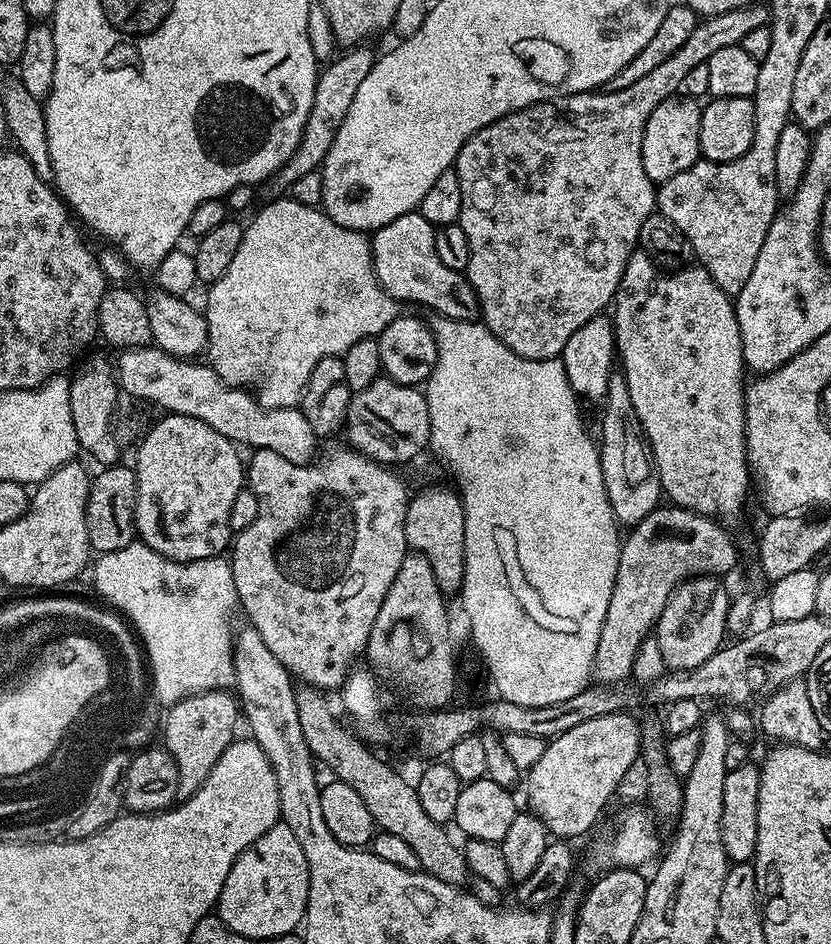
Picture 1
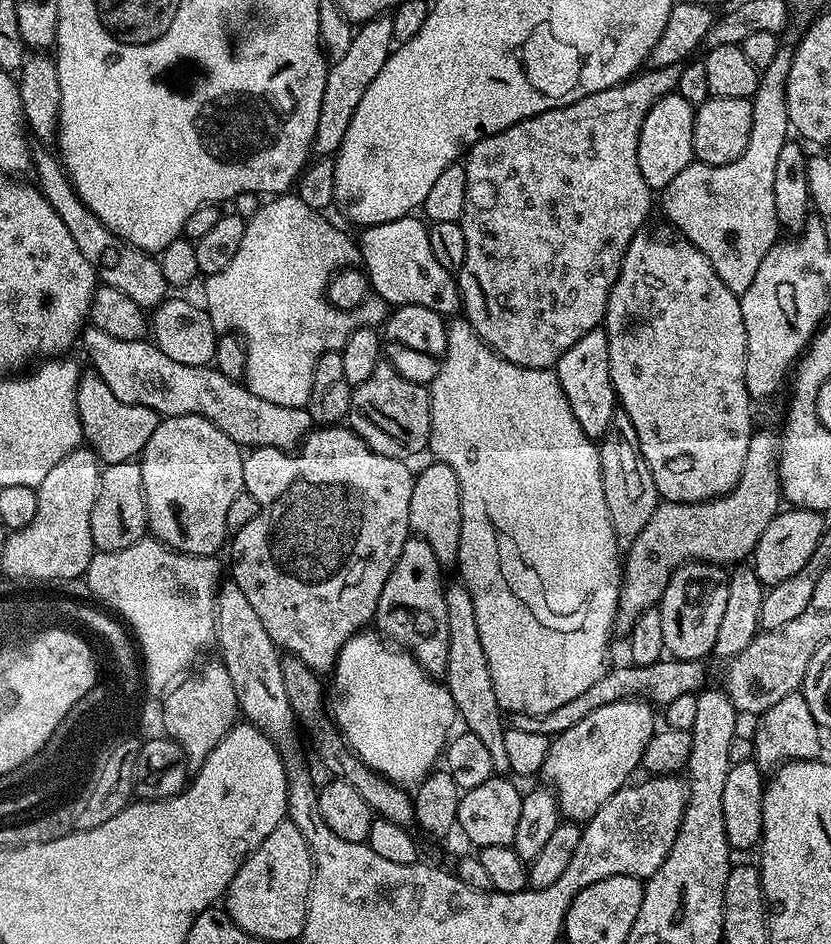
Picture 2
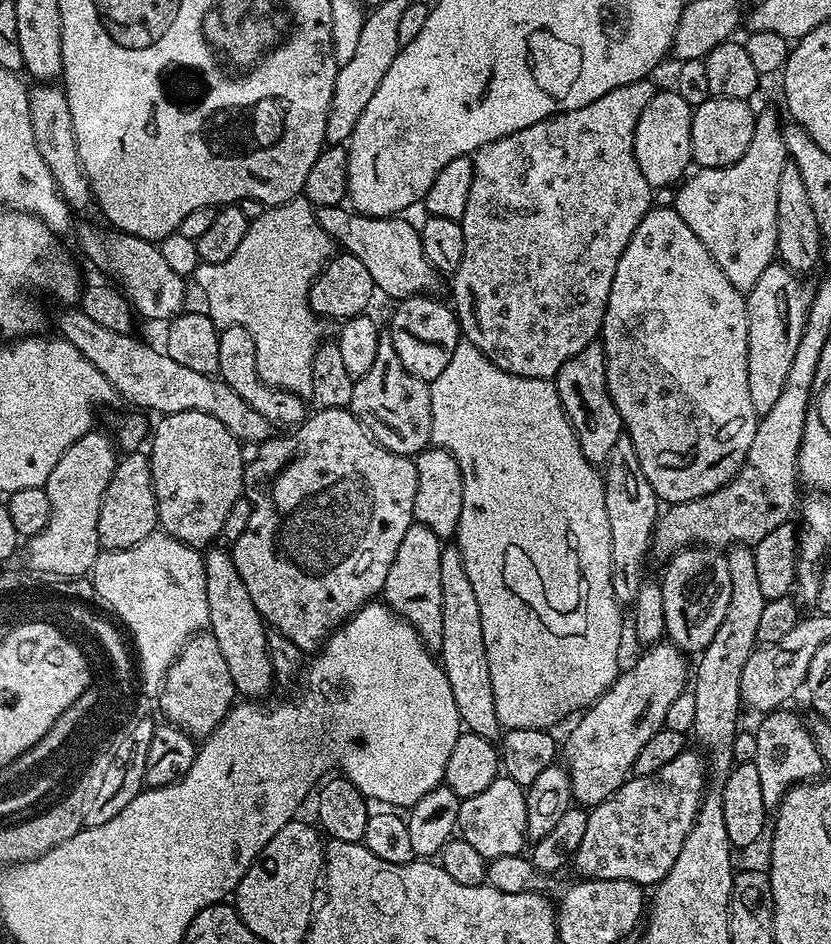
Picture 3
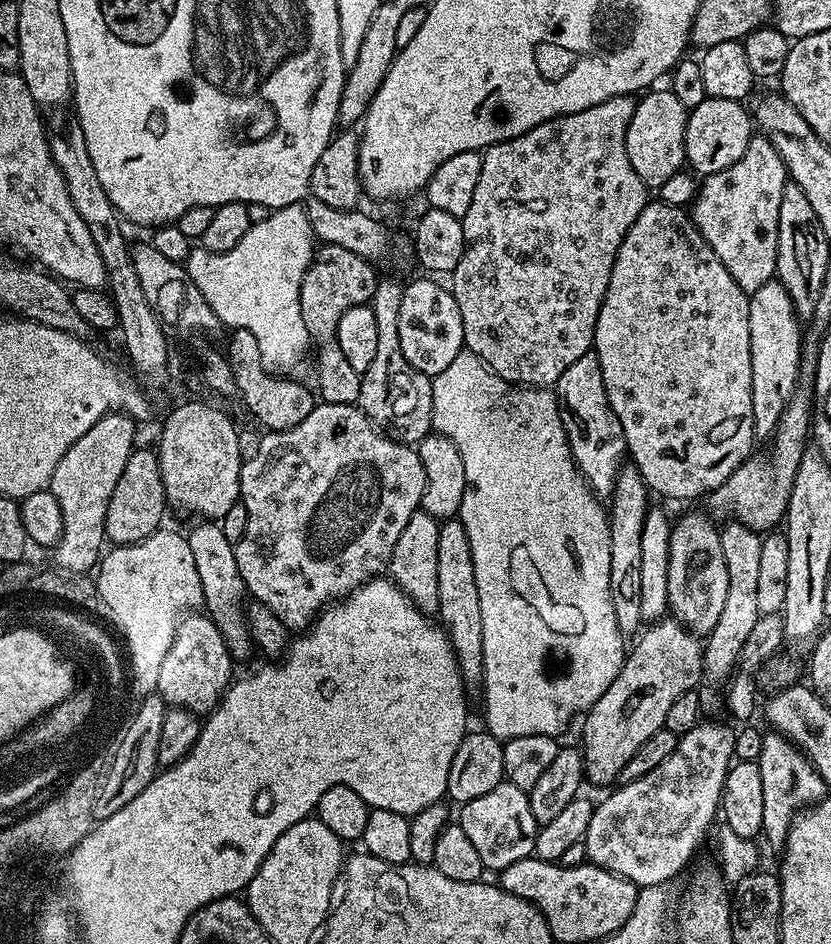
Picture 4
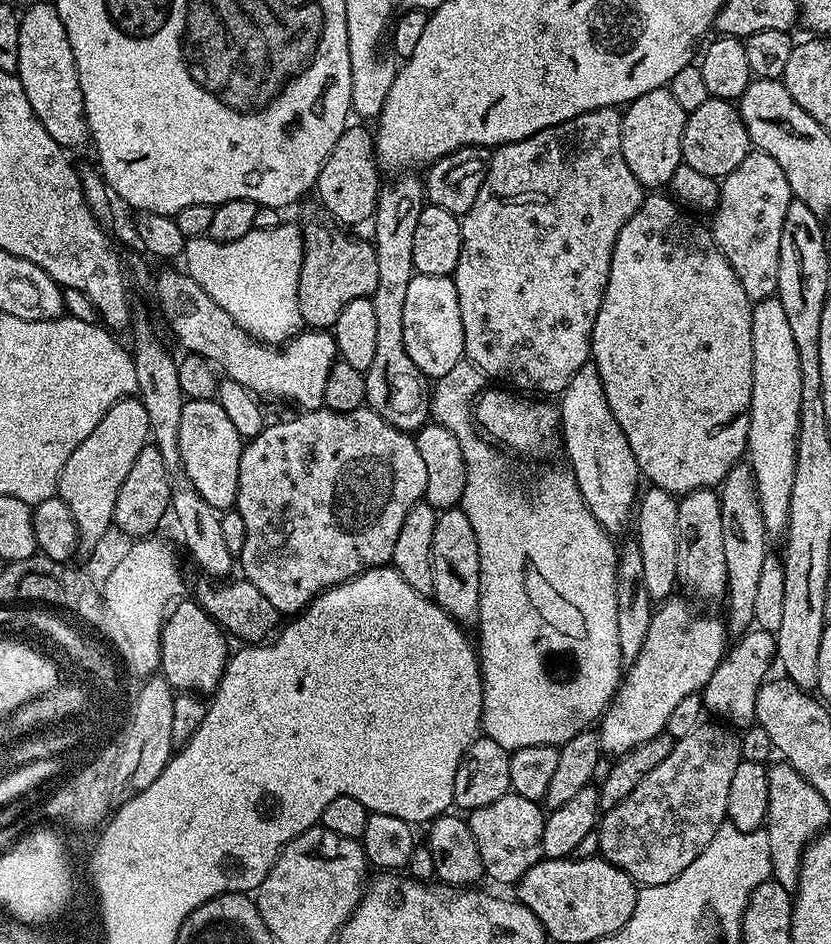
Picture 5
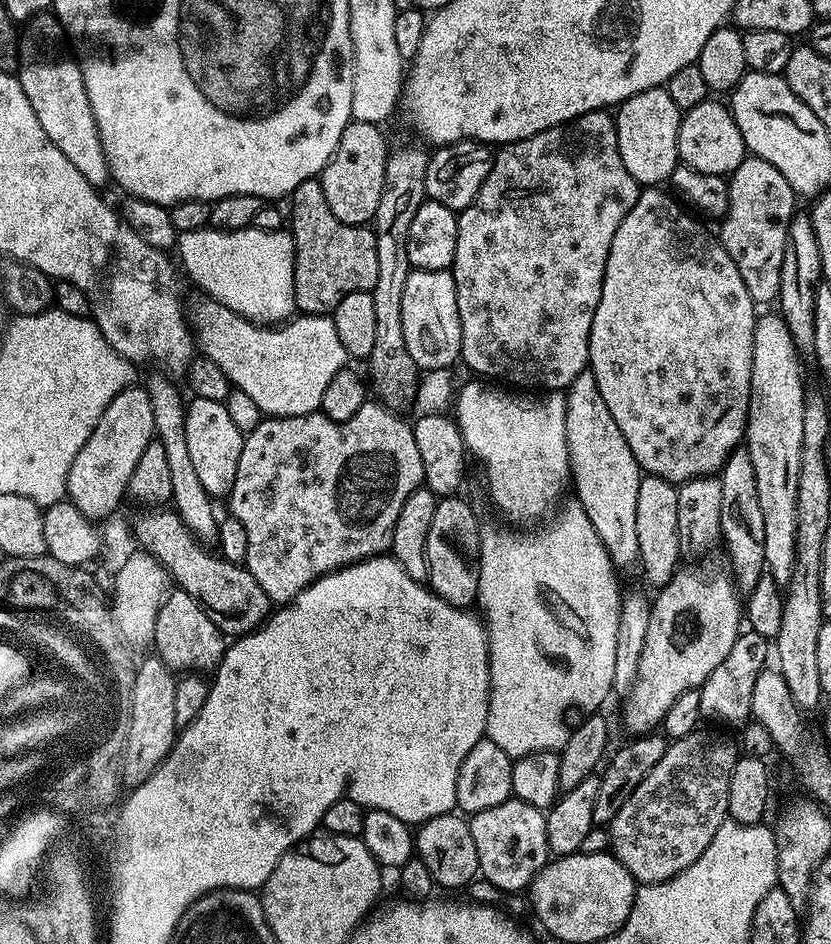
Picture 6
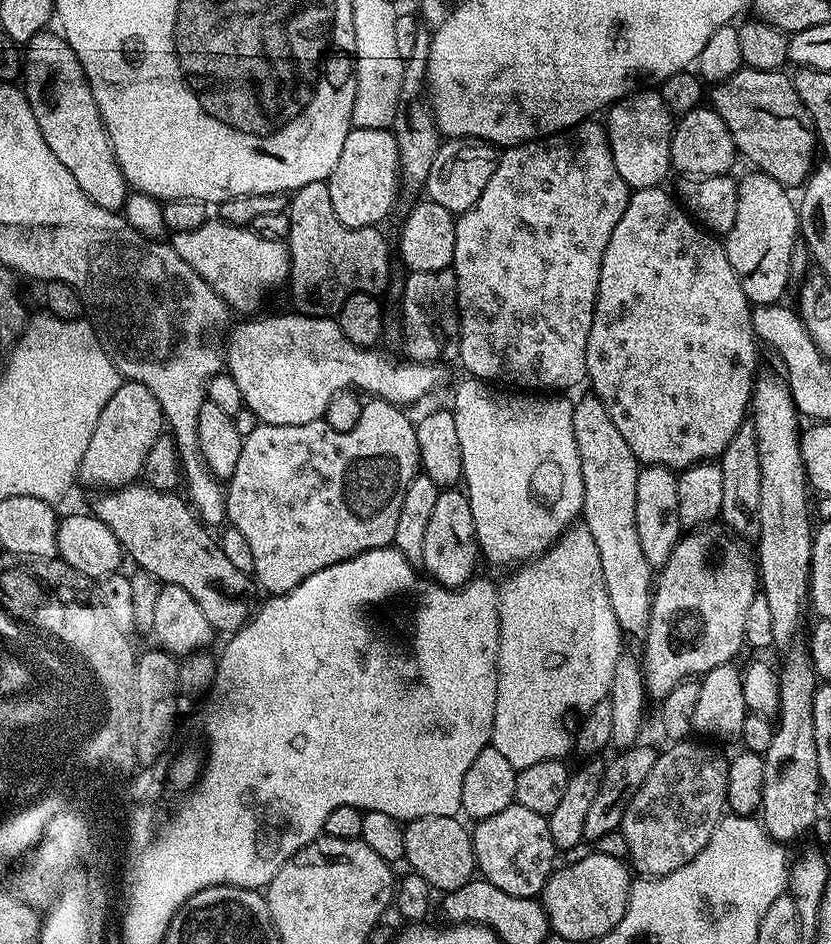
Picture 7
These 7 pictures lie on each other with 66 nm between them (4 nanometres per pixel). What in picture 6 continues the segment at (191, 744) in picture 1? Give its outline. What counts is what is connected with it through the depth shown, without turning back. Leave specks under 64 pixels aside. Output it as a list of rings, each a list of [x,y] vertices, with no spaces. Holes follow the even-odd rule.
[[[172,590],[165,595],[164,600],[160,604],[160,609],[156,615],[154,634],[152,635],[152,644],[154,645],[155,655],[166,661],[169,668],[173,670],[204,670],[200,668],[212,670],[215,669],[224,656],[226,637],[224,633],[218,630],[218,626],[214,626],[214,622],[210,622],[208,611],[195,598],[185,592]]]

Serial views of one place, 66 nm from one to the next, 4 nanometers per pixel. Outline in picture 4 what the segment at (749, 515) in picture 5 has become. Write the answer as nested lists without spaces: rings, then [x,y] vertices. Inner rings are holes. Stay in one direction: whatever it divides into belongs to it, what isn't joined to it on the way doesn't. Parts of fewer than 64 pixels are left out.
[[[728,522],[723,525],[720,541],[722,542],[722,554],[726,558],[726,575],[730,583],[726,585],[726,602],[722,605],[722,614],[714,630],[707,633],[704,649],[704,675],[703,683],[709,684],[712,688],[701,687],[700,710],[701,713],[716,712],[722,708],[722,692],[716,687],[727,685],[730,677],[737,671],[737,664],[742,654],[750,630],[761,617],[757,601],[757,579],[759,564],[761,562],[762,536],[754,532],[746,525],[739,522]]]

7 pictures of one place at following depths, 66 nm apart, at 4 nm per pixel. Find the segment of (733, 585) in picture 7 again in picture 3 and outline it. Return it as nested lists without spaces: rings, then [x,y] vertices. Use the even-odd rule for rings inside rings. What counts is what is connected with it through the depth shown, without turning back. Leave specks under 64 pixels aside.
[[[661,642],[641,652],[644,653],[637,658],[636,665],[625,667],[617,675],[608,690],[579,717],[581,720],[573,726],[568,741],[565,744],[563,741],[562,760],[572,783],[572,799],[577,805],[601,804],[624,785],[633,775],[634,758],[638,758],[642,746],[664,727],[670,702],[686,691],[690,660],[675,644]]]

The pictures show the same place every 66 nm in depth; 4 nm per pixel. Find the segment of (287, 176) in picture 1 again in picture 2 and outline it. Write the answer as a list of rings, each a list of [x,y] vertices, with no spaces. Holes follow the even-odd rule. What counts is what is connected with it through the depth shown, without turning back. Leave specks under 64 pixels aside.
[[[385,14],[363,21],[353,31],[350,50],[346,50],[346,55],[341,60],[331,61],[326,78],[326,90],[322,90],[322,110],[318,114],[318,130],[312,143],[312,151],[317,157],[335,157],[342,146],[342,138],[346,138],[350,118],[354,118],[354,110],[358,110],[358,102],[362,102],[362,94],[366,94],[370,82],[374,82],[378,70],[386,66],[386,58],[392,51],[394,51],[392,18],[391,15]]]

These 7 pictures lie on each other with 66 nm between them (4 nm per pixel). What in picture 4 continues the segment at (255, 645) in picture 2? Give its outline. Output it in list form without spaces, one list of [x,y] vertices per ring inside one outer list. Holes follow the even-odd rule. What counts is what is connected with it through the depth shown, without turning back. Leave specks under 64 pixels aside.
[[[196,522],[187,533],[188,545],[194,554],[194,566],[198,566],[198,579],[202,581],[203,607],[218,626],[229,652],[237,661],[254,652],[252,634],[248,631],[246,589],[242,574],[238,571],[238,558],[233,544],[222,534],[219,523]]]

